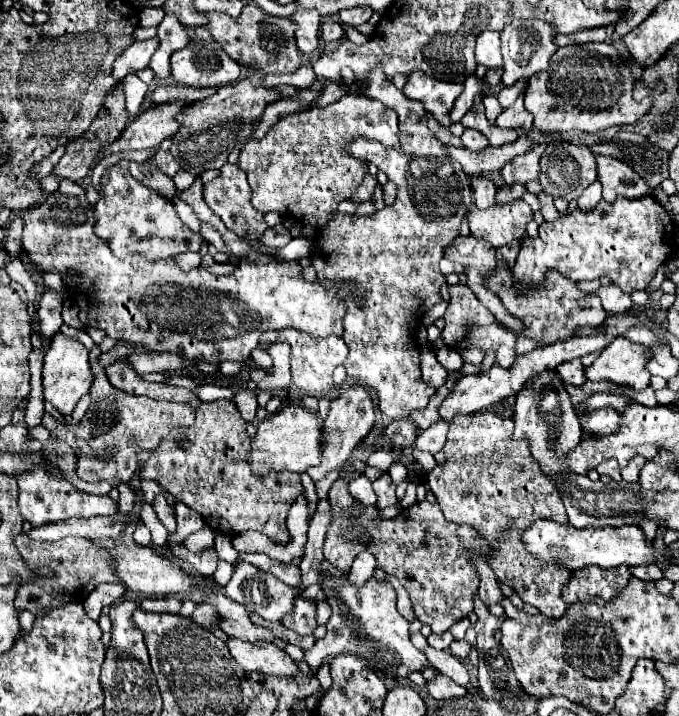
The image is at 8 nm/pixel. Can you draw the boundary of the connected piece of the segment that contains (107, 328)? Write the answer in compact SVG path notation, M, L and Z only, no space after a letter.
M65 179L65 181L61 181L59 189L57 189L53 195L49 195L39 207L29 207L27 211L23 211L23 239L21 239L21 249L23 249L23 257L29 259L35 267L39 267L43 273L59 271L61 277L63 277L63 285L69 285L69 273L75 271L75 275L73 275L73 287L71 287L71 297L73 297L75 305L79 307L79 319L81 319L81 323L85 323L87 327L103 329L103 331L107 333L107 337L119 341L113 351L101 353L99 363L101 363L103 367L111 365L111 363L117 361L119 357L131 355L131 351L133 351L131 345L133 345L133 343L139 343L139 345L147 347L149 351L157 351L157 353L163 353L163 351L181 353L181 355L187 357L187 359L205 359L205 361L211 361L211 363L217 363L217 361L237 361L237 363L243 363L243 361L249 359L253 347L259 343L261 333L267 331L267 329L287 329L287 327L293 327L293 329L299 329L299 331L307 331L307 333L313 335L313 337L327 337L327 335L341 335L341 333L343 333L343 315L345 315L345 307L343 307L343 301L341 301L339 295L337 295L339 287L323 287L321 283L307 283L307 281L303 281L299 261L285 261L285 263L279 263L279 261L275 261L275 259L273 259L273 261L269 259L269 263L265 261L263 265L253 265L253 261L255 261L257 257L263 257L263 255L251 253L249 257L245 257L245 259L247 259L245 263L241 261L241 265L237 265L237 269L235 269L233 275L213 275L213 273L209 273L209 271L203 269L203 267L195 267L195 269L191 269L189 273L185 273L185 271L181 271L175 263L167 263L164 262L164 260L152 262L152 267L137 267L137 265L129 265L126 263L126 260L115 257L115 255L111 253L109 245L107 245L101 237L95 235L93 227L95 227L95 213L93 213L93 205L87 203L85 189L83 189L79 183L73 183L71 179Z

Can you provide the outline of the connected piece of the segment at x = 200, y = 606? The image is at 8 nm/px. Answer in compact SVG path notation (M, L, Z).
M197 603L193 615L191 615L191 621L199 623L203 629L219 629L219 613L217 613L217 607L211 605L211 603Z

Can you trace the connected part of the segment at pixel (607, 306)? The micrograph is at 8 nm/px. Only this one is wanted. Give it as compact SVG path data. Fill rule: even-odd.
M611 283L607 287L599 287L597 295L601 297L601 305L607 313L619 313L619 311L629 311L633 307L631 295L625 293L619 285Z

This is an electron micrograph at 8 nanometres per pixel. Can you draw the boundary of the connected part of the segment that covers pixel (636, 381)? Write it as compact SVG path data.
M617 337L609 347L601 351L595 363L585 369L589 381L613 381L617 385L631 385L645 389L651 373L647 371L647 359L651 359L649 347L633 343L625 337Z

